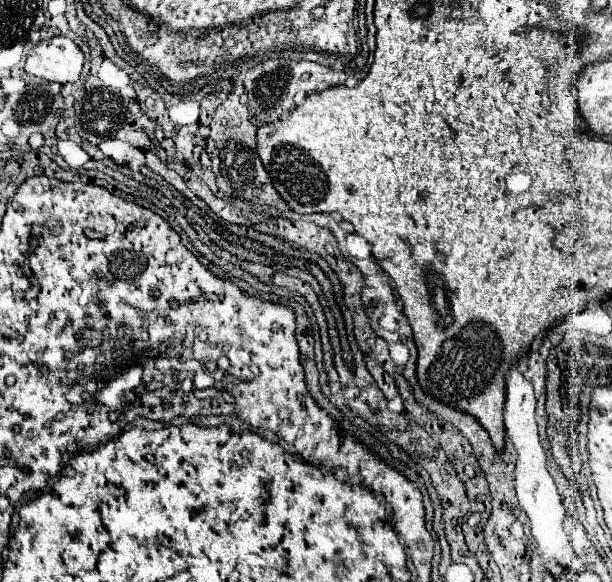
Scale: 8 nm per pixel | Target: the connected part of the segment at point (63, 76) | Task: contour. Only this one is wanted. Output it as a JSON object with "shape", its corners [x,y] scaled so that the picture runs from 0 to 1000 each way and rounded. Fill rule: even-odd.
{"shape":[[[109,64],[67,70],[44,98],[41,125],[67,132],[80,143],[126,139],[136,115],[132,84]]]}

